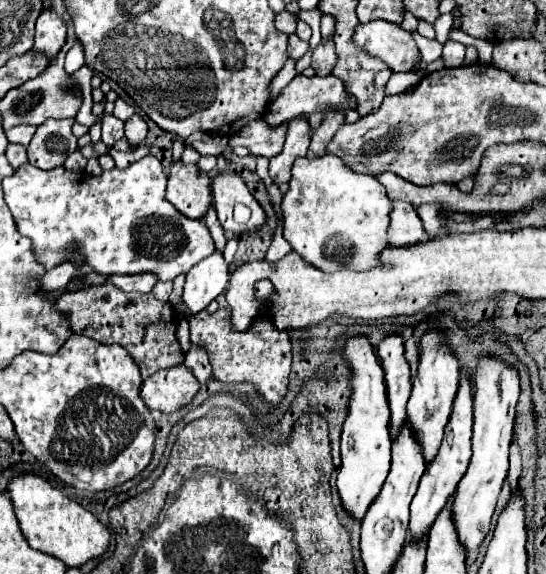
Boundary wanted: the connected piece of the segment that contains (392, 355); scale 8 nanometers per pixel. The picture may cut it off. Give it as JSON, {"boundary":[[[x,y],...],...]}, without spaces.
{"boundary":[[[386,335],[378,345],[378,357],[386,371],[388,403],[392,411],[392,437],[398,435],[402,419],[406,417],[406,401],[410,397],[410,363],[404,351],[402,335]]]}

